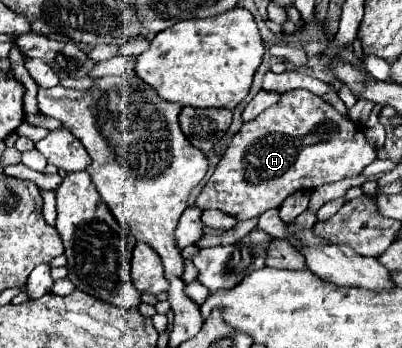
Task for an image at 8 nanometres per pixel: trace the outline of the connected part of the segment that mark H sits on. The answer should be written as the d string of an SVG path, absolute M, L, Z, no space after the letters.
M290 90L280 96L280 102L266 108L254 122L246 122L224 150L214 174L204 184L196 206L200 210L218 208L236 220L258 218L270 208L280 204L296 192L312 192L322 184L332 184L342 178L358 176L368 164L374 162L374 146L368 144L362 128L348 116L342 116L328 102L308 90Z

